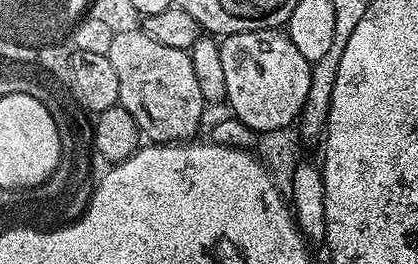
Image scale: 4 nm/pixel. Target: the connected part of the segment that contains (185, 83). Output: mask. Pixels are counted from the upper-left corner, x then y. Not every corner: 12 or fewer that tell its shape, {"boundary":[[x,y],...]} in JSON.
{"boundary":[[137,29],[109,56],[150,143],[184,143],[204,100],[189,51]]}

